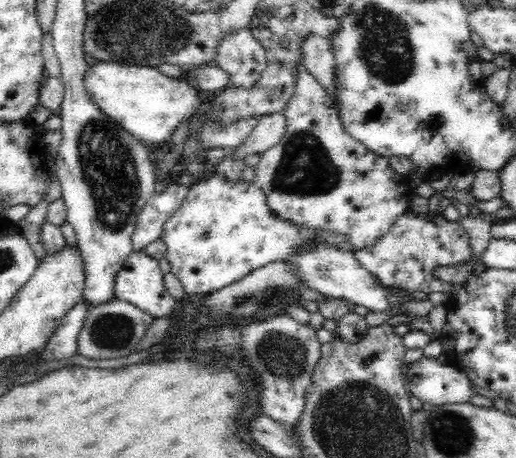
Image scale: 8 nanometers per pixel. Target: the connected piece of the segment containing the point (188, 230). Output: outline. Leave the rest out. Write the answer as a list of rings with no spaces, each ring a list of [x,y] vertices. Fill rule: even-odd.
[[[222,174],[192,184],[180,209],[166,220],[161,238],[166,243],[165,256],[170,262],[170,271],[182,282],[188,295],[211,294],[267,263],[283,261],[288,255],[302,248],[316,247],[318,243],[328,243],[331,247],[354,253],[349,241],[341,234],[330,230],[311,230],[307,226],[277,218],[267,205],[265,193],[253,181],[233,182]]]

